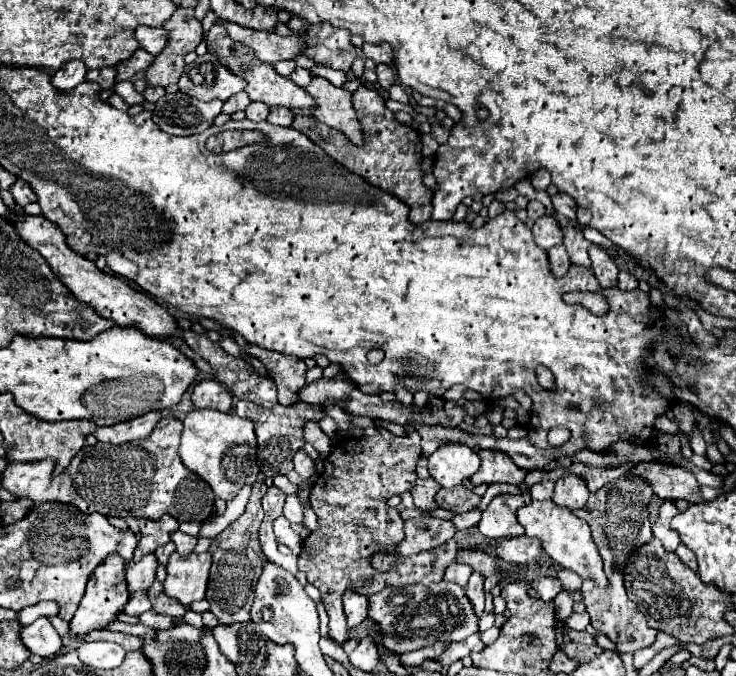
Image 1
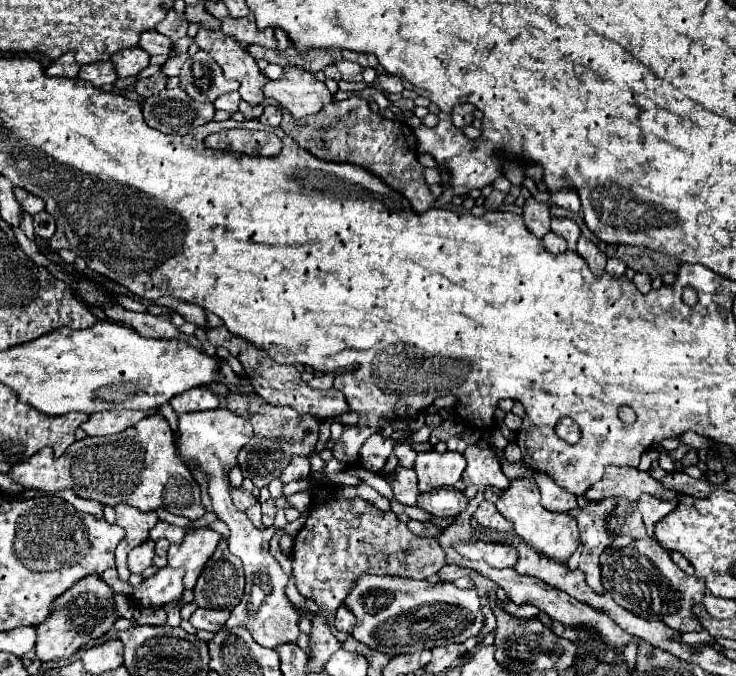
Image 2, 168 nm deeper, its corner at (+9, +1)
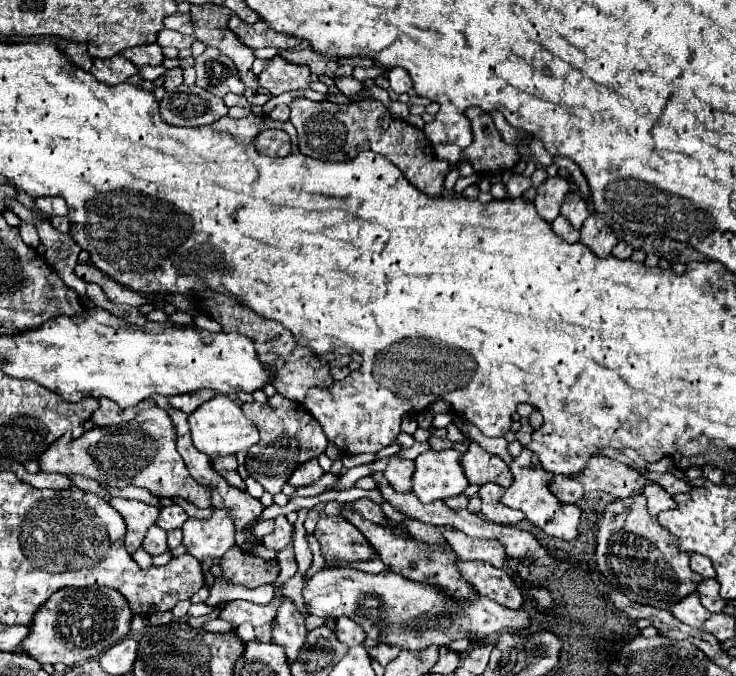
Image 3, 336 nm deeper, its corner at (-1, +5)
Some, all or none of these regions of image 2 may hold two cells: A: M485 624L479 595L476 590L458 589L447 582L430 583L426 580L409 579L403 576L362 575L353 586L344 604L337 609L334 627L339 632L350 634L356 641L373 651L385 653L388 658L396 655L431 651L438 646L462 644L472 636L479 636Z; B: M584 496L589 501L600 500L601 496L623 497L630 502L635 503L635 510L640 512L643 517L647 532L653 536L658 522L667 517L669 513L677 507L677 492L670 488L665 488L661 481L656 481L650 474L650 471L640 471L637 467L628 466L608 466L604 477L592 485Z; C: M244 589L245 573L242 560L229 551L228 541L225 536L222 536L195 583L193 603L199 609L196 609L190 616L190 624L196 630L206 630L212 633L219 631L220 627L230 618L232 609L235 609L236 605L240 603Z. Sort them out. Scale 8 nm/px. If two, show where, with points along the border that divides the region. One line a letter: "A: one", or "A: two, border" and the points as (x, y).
A: two, border (342, 604), (356, 619), (350, 634)
B: two, border (675, 498), (662, 500), (659, 497), (645, 493), (636, 503)
C: two, border (199, 608), (227, 609), (230, 612)

